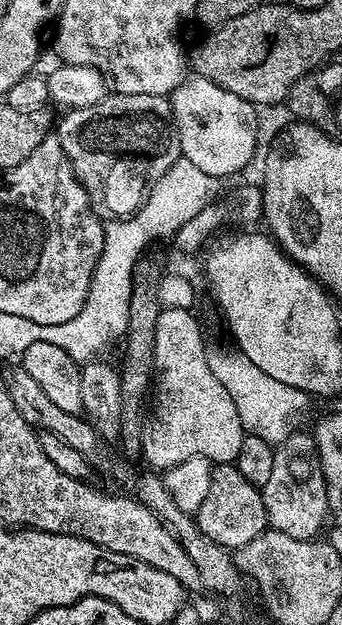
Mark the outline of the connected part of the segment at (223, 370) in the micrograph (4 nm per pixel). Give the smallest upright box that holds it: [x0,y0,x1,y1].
[208,347,314,447]

